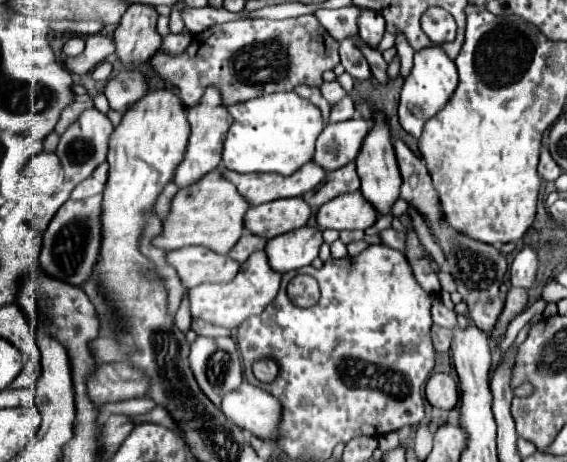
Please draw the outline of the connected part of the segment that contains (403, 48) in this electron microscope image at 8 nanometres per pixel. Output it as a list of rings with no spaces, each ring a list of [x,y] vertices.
[[[397,34],[395,38],[395,48],[397,48],[397,54],[401,58],[401,78],[405,80],[413,68],[413,56],[415,56],[415,50],[407,44],[405,36],[403,34]]]

